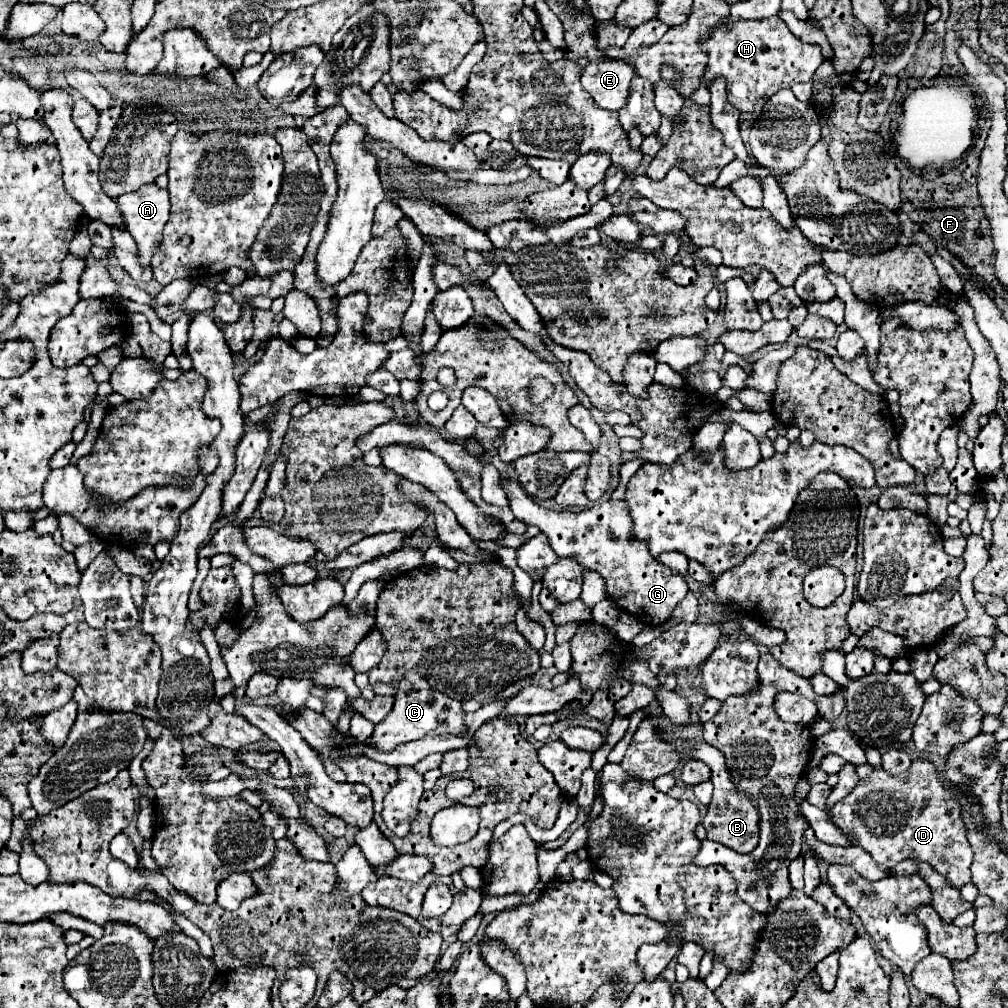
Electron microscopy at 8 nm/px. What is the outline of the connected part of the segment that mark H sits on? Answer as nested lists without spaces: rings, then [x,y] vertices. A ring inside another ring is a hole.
[[[780,16],[738,22],[724,18],[722,22],[726,22],[730,30],[724,24],[718,24],[712,36],[700,42],[708,50],[706,84],[724,76],[728,82],[728,100],[740,112],[752,112],[758,100],[780,88],[790,88],[796,82],[810,82],[818,66],[824,62],[820,48],[796,40]],[[744,82],[748,82],[748,96],[744,96]]]

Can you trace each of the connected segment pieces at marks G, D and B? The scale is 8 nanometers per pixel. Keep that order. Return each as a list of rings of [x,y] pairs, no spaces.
[[[502,474],[500,476],[500,486],[504,488],[506,492],[506,498],[510,502],[510,510],[514,512],[514,516],[526,524],[534,524],[538,526],[550,540],[554,552],[558,556],[572,556],[576,560],[580,560],[580,564],[586,568],[586,570],[592,570],[592,572],[598,572],[606,584],[608,584],[608,600],[612,600],[616,606],[620,606],[624,612],[628,612],[632,618],[636,618],[638,622],[642,622],[644,626],[660,626],[664,624],[670,616],[672,616],[672,610],[678,606],[678,602],[686,596],[688,592],[688,584],[686,580],[672,568],[666,568],[664,564],[660,564],[650,552],[648,552],[648,546],[646,544],[640,544],[636,540],[632,540],[632,520],[630,520],[630,514],[628,514],[628,504],[624,500],[604,500],[602,504],[590,508],[590,510],[584,510],[584,512],[554,512],[554,510],[548,510],[548,508],[542,508],[540,504],[536,504],[524,490],[522,486],[510,478],[508,474]]]
[[[916,758],[910,770],[900,776],[890,776],[876,766],[870,778],[860,780],[852,794],[828,810],[828,816],[846,836],[852,836],[856,846],[864,848],[876,864],[888,870],[912,856],[946,876],[954,888],[970,882],[972,846],[966,840],[960,802],[952,786],[938,776],[936,766],[928,760]]]
[[[700,744],[694,752],[692,750],[684,750],[684,756],[694,756],[698,760],[702,760],[704,764],[708,764],[712,768],[712,784],[714,784],[714,798],[708,806],[708,812],[706,812],[706,818],[702,820],[702,826],[706,828],[706,834],[708,834],[708,840],[714,840],[714,842],[720,842],[722,846],[726,848],[732,848],[734,852],[738,854],[750,854],[756,846],[758,846],[758,810],[754,806],[754,802],[744,794],[740,792],[730,774],[728,774],[728,768],[726,768],[726,762],[724,762],[724,756],[712,748],[710,744]]]

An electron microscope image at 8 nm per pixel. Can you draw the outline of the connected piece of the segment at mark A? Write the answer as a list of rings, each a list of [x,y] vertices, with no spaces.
[[[154,182],[140,186],[136,192],[128,192],[116,198],[126,218],[128,232],[138,244],[140,262],[148,264],[162,240],[164,224],[170,214],[170,198],[166,188],[158,188]]]

